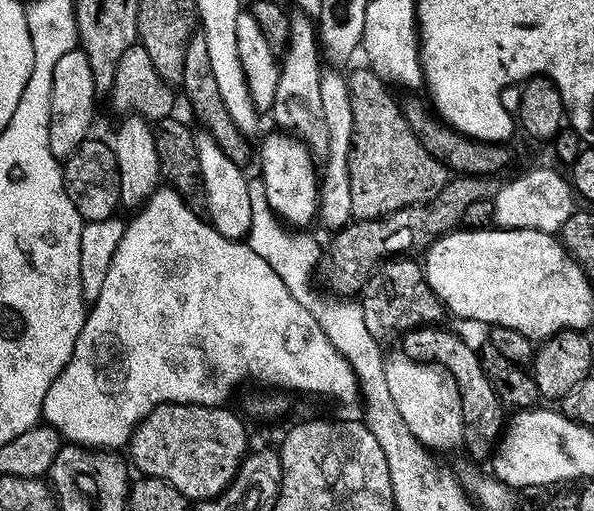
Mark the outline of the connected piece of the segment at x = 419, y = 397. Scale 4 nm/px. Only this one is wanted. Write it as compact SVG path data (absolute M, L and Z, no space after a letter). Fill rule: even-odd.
M401 349L385 355L384 373L392 392L393 403L416 440L436 452L441 446L463 445L462 405L456 380L436 362L418 362Z

